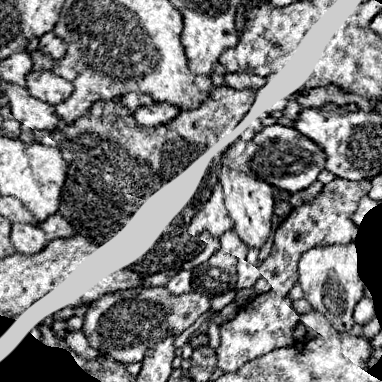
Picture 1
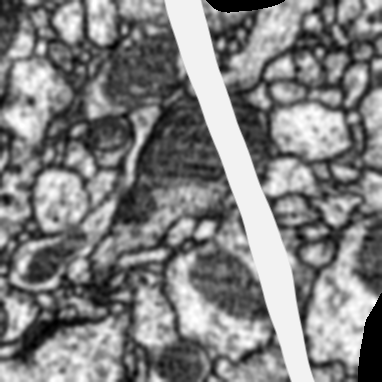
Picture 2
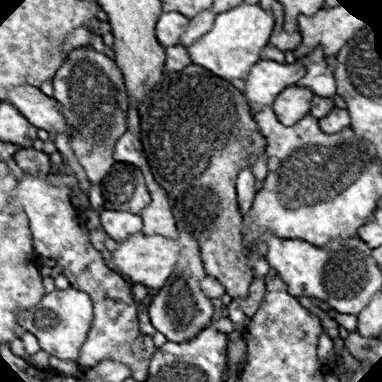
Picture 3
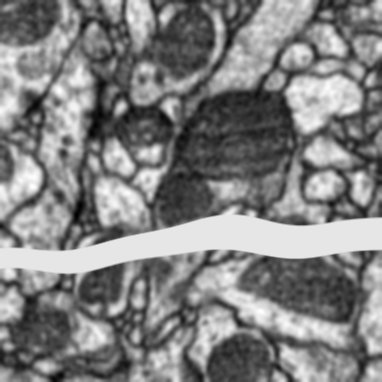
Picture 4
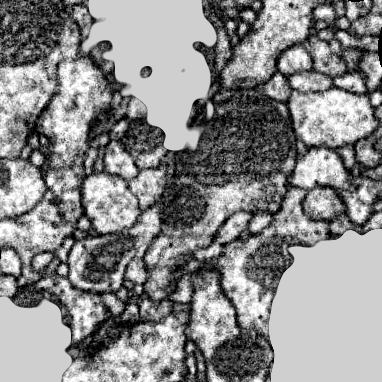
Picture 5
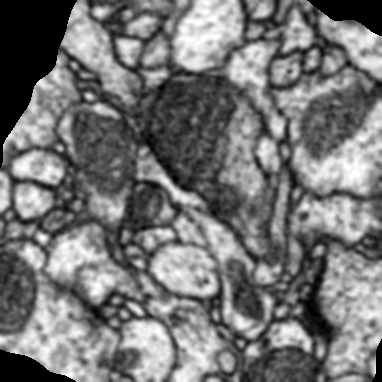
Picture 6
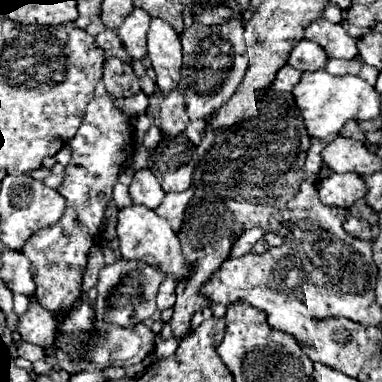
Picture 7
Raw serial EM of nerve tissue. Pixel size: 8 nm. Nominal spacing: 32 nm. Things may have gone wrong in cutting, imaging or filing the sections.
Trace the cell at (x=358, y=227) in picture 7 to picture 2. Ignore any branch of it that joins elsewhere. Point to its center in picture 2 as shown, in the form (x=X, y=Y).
(x=317, y=254)

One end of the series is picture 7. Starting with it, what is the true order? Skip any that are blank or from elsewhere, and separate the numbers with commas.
7, 4, 1, 3, 5, 2, 6

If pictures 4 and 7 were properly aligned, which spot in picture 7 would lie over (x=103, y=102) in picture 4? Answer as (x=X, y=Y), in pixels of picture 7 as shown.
(x=134, y=137)

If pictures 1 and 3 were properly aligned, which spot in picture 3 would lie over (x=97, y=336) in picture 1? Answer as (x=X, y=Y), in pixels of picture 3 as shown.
(x=81, y=57)

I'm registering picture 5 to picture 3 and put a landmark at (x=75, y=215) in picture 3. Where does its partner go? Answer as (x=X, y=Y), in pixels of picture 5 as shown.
(x=93, y=124)

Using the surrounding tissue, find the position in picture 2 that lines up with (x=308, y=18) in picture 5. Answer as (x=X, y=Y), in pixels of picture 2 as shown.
(x=298, y=27)

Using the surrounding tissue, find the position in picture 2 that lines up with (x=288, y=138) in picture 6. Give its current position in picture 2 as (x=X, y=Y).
(x=199, y=245)

